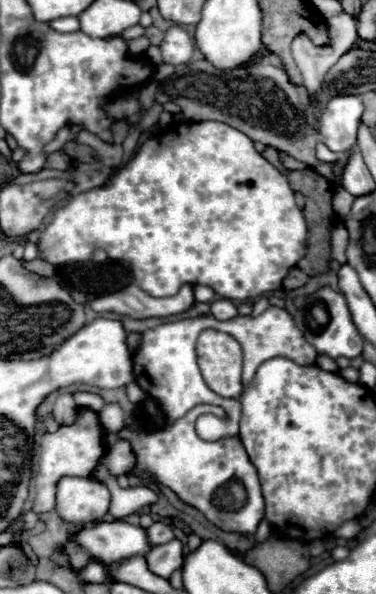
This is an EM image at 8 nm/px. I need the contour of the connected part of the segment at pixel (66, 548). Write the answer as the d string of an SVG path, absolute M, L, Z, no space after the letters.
M72 542L60 546L60 552L68 558L68 564L70 564L72 572L84 570L84 566L88 566L88 562L100 562L100 558L94 558L90 552L86 552L84 548L80 548L80 546L72 544Z

